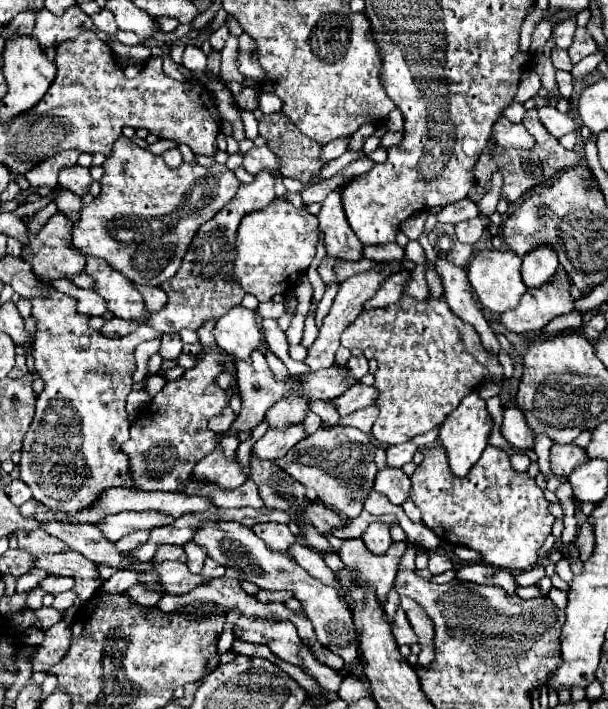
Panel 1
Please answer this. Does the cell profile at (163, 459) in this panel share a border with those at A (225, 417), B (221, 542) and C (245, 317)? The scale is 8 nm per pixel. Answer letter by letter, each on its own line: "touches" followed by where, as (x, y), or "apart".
A: touches (213, 416)
B: apart
C: touches (225, 353)

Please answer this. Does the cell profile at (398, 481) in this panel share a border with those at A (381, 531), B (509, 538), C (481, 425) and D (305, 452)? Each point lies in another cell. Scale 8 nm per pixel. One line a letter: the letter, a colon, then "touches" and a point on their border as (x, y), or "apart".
A: apart
B: touches (410, 488)
C: apart
D: touches (374, 479)

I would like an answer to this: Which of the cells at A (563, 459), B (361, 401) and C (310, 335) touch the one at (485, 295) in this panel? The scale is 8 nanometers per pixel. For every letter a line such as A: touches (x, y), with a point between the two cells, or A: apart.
A: apart
B: apart
C: apart

